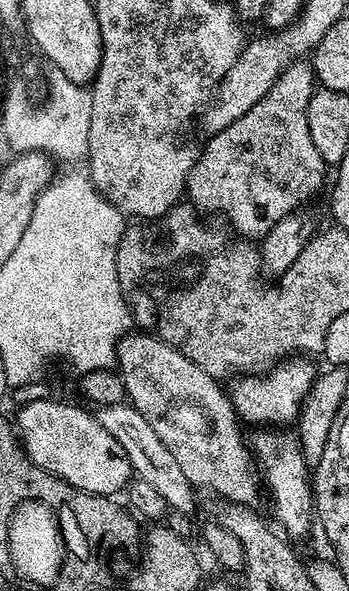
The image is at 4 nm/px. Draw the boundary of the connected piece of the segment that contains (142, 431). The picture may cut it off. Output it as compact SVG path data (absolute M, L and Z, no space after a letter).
M121 401L109 407L99 408L95 412L95 416L102 425L102 429L106 429L106 433L110 433L110 437L114 437L114 441L118 441L118 445L122 445L122 453L126 453L126 457L132 465L133 476L146 481L149 485L154 485L168 509L191 516L192 510L196 507L198 491L186 479L181 466L174 461L173 454L166 449L161 438L154 433L150 423L142 417L142 413L134 406Z

